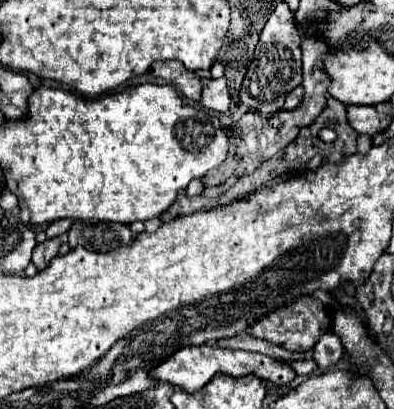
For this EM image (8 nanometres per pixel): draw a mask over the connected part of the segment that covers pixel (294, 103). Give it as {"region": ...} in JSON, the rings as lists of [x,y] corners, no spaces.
{"region":[[[297,86],[293,92],[289,92],[289,94],[287,94],[283,110],[293,110],[293,108],[297,108],[297,106],[299,106],[299,102],[301,102],[301,98],[303,98],[303,86]]]}

